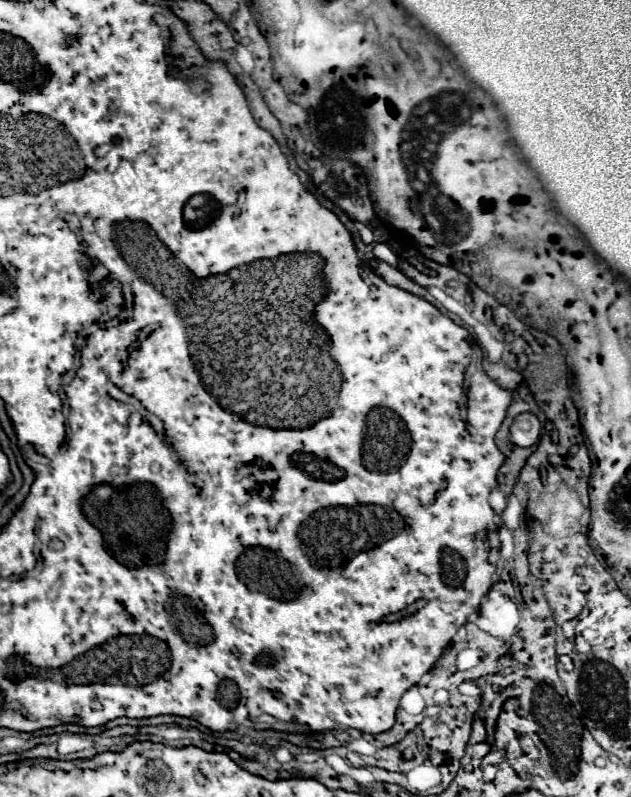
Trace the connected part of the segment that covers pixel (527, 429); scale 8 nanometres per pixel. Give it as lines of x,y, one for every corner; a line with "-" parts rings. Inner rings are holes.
521,413
511,425
511,443
519,447
531,447
539,441
541,423
533,413

